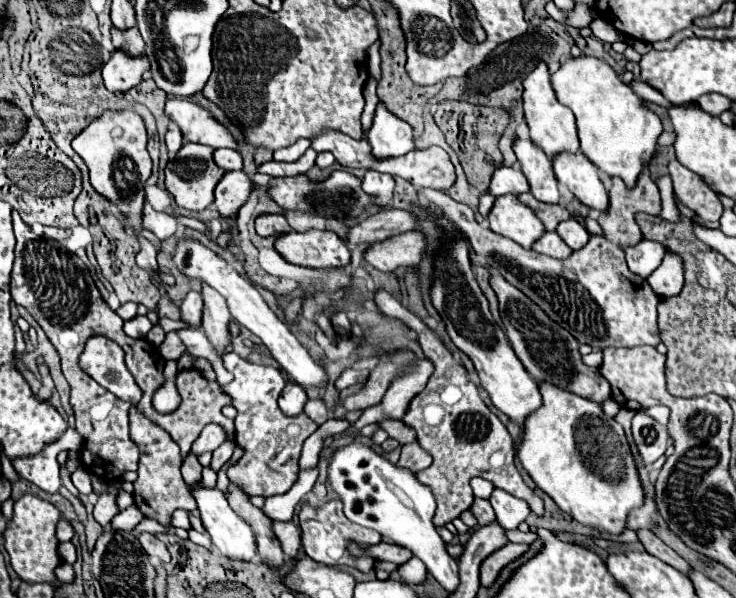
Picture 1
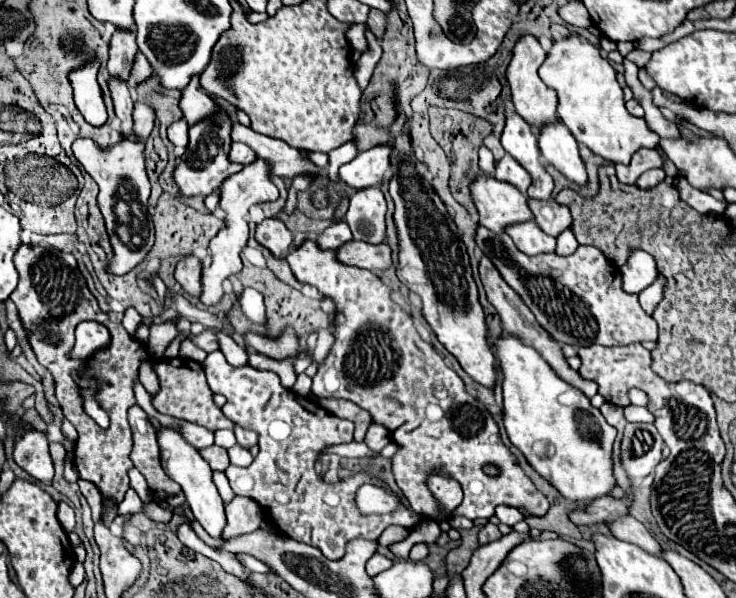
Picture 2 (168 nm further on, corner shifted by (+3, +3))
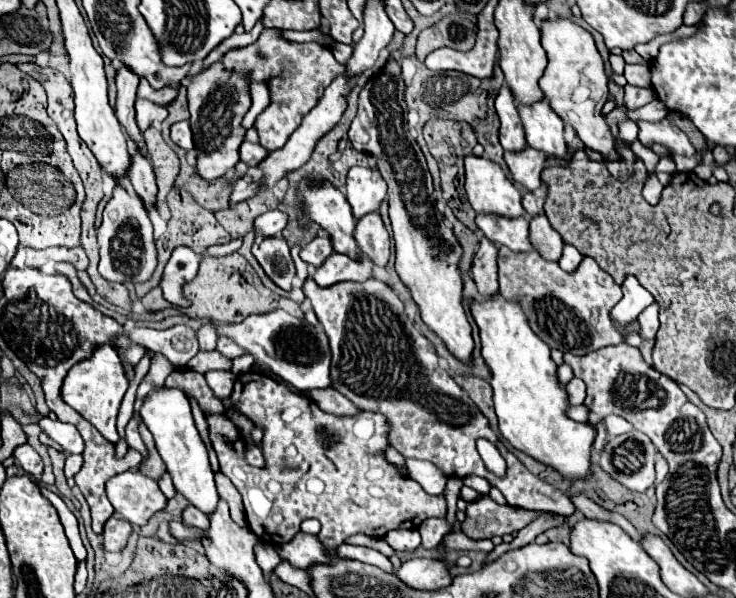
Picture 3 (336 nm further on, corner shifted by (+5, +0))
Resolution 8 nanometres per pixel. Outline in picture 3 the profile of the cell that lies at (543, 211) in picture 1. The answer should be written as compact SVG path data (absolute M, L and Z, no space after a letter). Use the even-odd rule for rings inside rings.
M537 215L529 221L529 239L535 251L543 255L547 261L559 261L559 255L563 253L563 239L561 235L549 225L545 215Z

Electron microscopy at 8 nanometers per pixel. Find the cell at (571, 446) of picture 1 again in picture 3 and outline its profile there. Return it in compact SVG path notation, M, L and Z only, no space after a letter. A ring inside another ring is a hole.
M493 297L473 299L471 315L481 333L481 355L491 369L491 387L501 435L519 451L551 465L565 477L585 479L591 465L591 445L595 429L589 423L577 423L565 415L567 393L557 381L557 365L551 361L549 347L527 323L519 299Z

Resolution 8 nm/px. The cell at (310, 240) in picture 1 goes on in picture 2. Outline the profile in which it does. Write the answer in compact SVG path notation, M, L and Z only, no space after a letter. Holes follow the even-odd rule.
M305 240L297 248L291 248L285 260L299 282L311 284L319 288L325 296L331 296L335 300L335 312L345 316L343 324L335 324L333 332L335 344L329 356L319 366L319 372L313 376L311 392L317 398L343 398L355 402L357 406L365 408L371 414L373 422L383 424L389 432L395 432L401 424L413 420L413 440L405 442L405 448L399 446L399 452L393 456L393 474L399 490L405 494L409 506L417 514L437 522L443 522L443 518L449 516L445 514L441 504L437 504L437 498L433 498L427 488L429 476L433 476L435 470L441 470L453 476L463 488L463 502L451 512L451 516L465 516L471 520L491 518L497 504L507 504L513 508L529 508L533 516L545 516L549 508L547 498L533 486L533 482L519 468L515 456L501 442L499 426L493 420L493 416L477 398L467 394L465 384L457 376L457 372L451 370L445 364L445 360L435 352L435 348L417 334L411 316L397 302L393 302L391 290L383 284L383 280L377 274L363 268L341 264L337 260L335 250L323 250L315 240ZM487 464L499 468L499 474L497 476L485 474L483 468Z

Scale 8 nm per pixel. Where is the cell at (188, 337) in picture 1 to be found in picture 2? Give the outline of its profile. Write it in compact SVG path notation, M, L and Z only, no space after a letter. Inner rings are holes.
M203 330L201 334L189 334L189 340L191 340L195 346L203 348L207 354L219 348L219 342L217 342L217 338L215 338L215 334L213 334L211 330Z

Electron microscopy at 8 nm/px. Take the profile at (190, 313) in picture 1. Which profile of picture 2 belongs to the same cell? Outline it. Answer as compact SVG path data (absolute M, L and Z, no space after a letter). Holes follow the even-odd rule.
M187 256L179 260L175 268L175 280L183 286L183 290L191 296L201 294L201 262L195 256Z

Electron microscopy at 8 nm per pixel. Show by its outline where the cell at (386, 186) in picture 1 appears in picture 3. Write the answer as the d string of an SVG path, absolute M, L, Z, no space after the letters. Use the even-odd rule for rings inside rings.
M377 213L365 215L355 227L355 241L365 257L369 257L375 265L385 267L389 263L391 247L389 247L389 233Z

